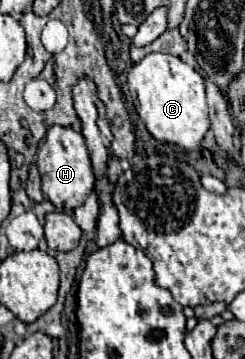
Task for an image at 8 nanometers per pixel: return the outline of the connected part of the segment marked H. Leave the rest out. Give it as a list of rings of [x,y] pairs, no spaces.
[[[51,126],[35,154],[35,164],[41,174],[43,194],[53,202],[55,208],[61,208],[65,212],[75,210],[77,206],[81,206],[87,200],[87,196],[95,188],[95,174],[93,174],[93,166],[89,160],[85,140],[73,128]]]

